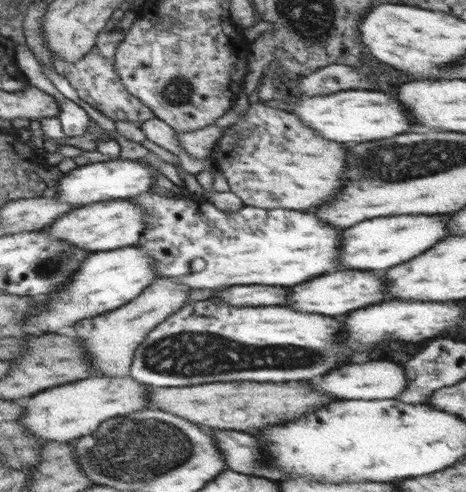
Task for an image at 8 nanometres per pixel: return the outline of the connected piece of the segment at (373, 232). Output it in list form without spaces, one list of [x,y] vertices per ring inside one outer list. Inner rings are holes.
[[[421,215],[421,217],[377,217],[369,221],[361,221],[361,225],[353,225],[341,233],[341,251],[339,263],[347,269],[389,269],[403,261],[413,259],[415,255],[425,253],[437,241],[445,237],[445,217],[443,215]]]

